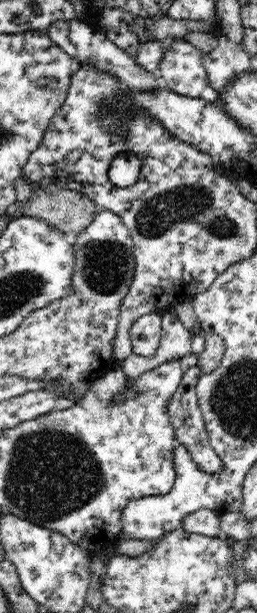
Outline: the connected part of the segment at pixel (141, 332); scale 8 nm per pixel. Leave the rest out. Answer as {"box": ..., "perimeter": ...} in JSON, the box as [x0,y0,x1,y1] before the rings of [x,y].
{"box":[129,313,162,357],"perimeter":[[[148,313],[133,322],[129,333],[133,353],[149,357],[155,354],[161,342],[162,316],[158,313]]]}

